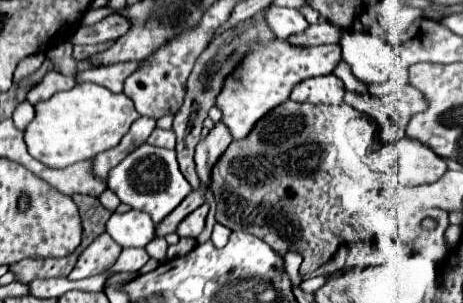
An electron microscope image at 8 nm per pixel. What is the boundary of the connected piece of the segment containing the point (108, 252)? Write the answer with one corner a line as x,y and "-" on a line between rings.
108,232
100,234
100,238
96,238
78,258
74,270
70,272
70,280
82,280
82,278
90,278
90,276
98,276
108,272
116,258
120,256
120,246
110,238

